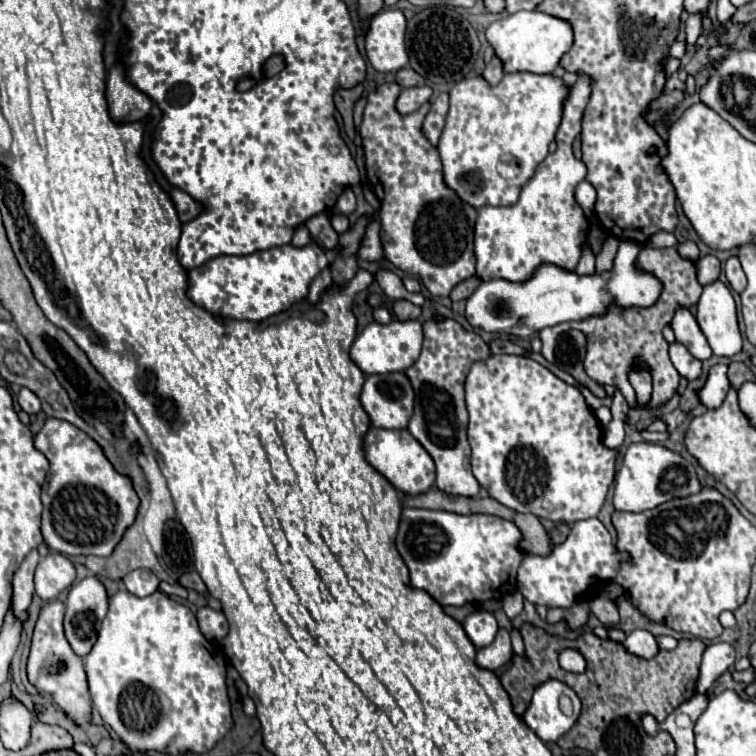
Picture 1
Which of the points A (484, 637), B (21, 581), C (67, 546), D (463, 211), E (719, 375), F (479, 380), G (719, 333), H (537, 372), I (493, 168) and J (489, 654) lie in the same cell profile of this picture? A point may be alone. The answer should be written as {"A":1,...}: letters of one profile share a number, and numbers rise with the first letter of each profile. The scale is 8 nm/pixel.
{"A":1,"B":2,"C":3,"D":4,"E":5,"F":6,"G":7,"H":6,"I":8,"J":9}

